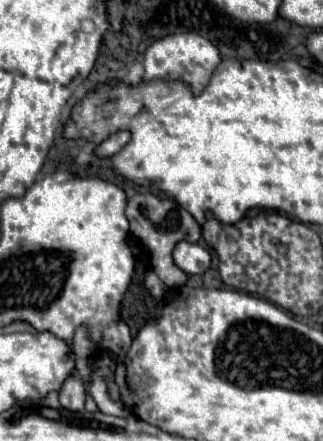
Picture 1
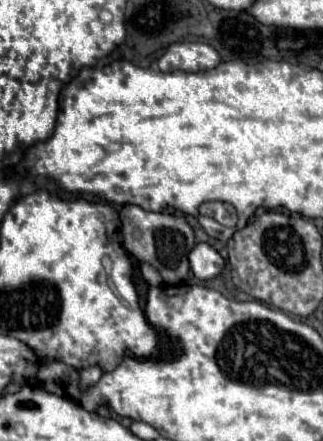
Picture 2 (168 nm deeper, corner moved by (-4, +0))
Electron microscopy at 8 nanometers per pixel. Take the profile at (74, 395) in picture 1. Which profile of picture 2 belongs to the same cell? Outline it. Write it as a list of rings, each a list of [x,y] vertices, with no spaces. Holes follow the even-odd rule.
[[[89,366],[85,370],[81,370],[81,384],[83,386],[93,386],[93,382],[97,382],[103,374],[101,366]]]

